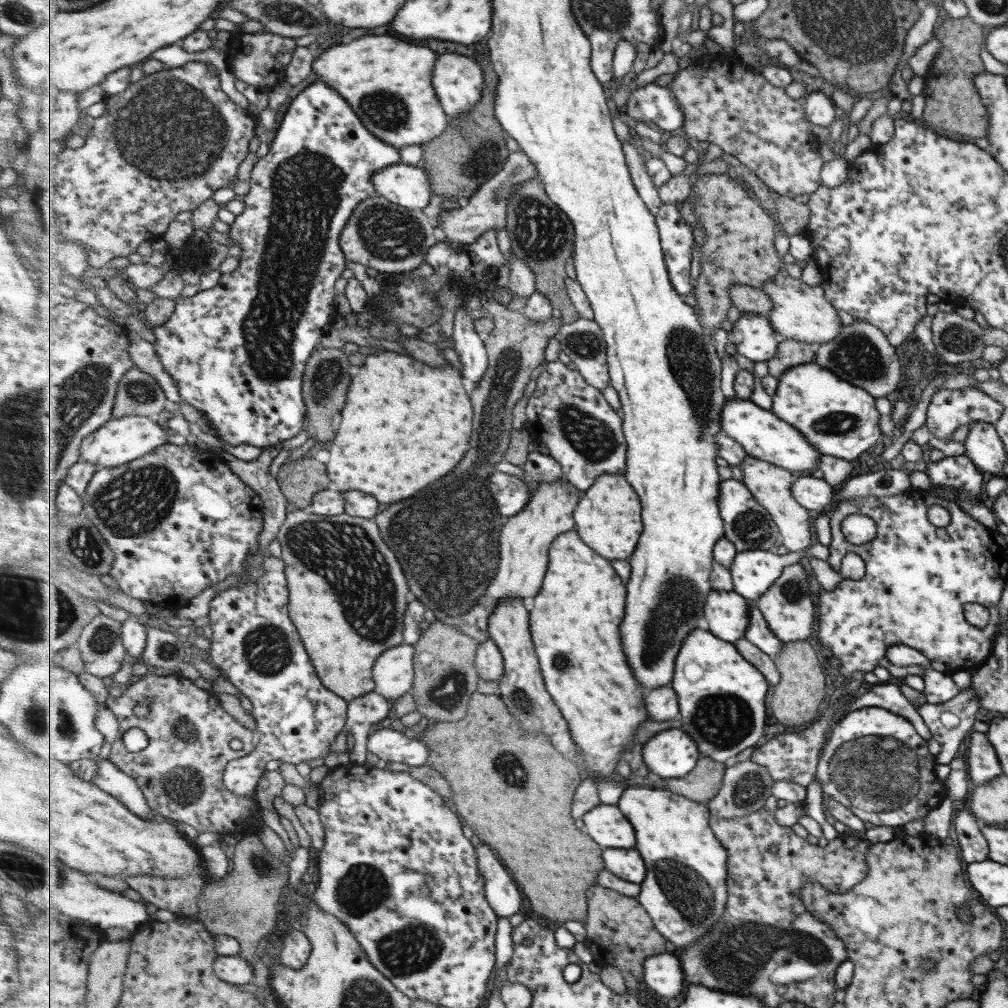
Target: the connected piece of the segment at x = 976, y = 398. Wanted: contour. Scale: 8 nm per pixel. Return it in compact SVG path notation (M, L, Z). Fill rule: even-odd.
M964 386L956 389L939 389L930 398L924 424L930 436L949 441L953 431L961 424L970 424L972 420L982 420L993 424L1002 415L1003 409L1002 404L979 390L979 387Z

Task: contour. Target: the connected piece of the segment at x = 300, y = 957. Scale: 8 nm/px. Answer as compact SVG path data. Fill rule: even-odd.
M291 929L282 938L279 962L289 968L299 970L306 966L306 962L312 955L312 944L310 937L299 929Z

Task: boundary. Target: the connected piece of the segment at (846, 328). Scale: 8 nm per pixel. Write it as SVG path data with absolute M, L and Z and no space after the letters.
M855 319L851 324L841 324L841 332L834 339L815 347L813 362L837 374L843 381L866 389L875 399L900 388L903 366L897 357L895 346L872 324Z

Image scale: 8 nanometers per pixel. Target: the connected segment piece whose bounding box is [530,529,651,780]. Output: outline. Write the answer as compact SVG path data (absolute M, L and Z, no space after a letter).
M575 529L559 535L552 544L550 554L551 568L547 572L543 592L539 592L535 598L535 608L531 612L532 637L535 636L534 644L539 648L537 652L547 690L569 721L574 741L585 756L585 765L605 780L611 780L617 772L617 760L621 756L628 759L625 756L626 748L637 739L637 728L641 722L651 719L651 714L645 708L643 690L635 680L634 672L631 672L621 642L619 626L625 618L627 586L617 576L611 560L591 550Z

